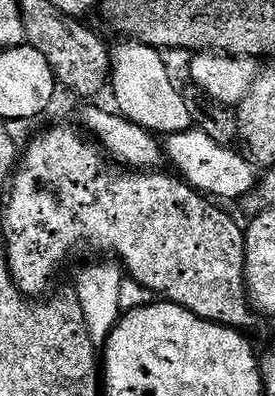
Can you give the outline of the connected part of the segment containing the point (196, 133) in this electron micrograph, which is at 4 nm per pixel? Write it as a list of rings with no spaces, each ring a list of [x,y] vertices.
[[[193,127],[184,133],[174,133],[167,138],[166,141],[166,157],[173,161],[180,170],[179,176],[187,181],[193,189],[199,189],[201,193],[212,199],[221,199],[232,201],[242,199],[252,189],[255,189],[258,184],[258,169],[257,166],[249,163],[244,154],[237,151],[235,148],[219,145],[214,139],[210,139],[210,135],[206,135],[199,127]]]

